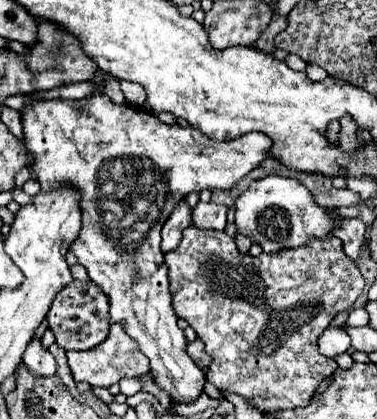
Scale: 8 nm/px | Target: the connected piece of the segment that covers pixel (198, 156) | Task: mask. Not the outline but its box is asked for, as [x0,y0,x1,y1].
[20,95,272,403]

